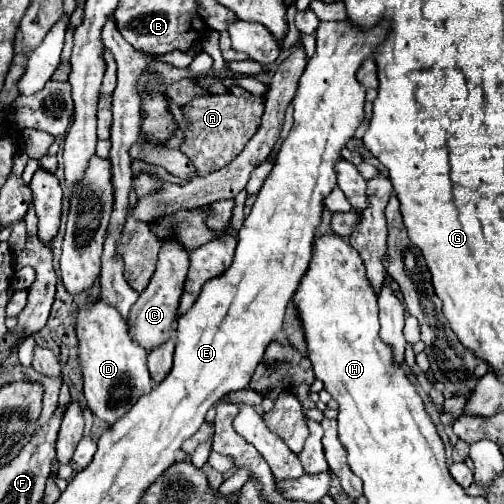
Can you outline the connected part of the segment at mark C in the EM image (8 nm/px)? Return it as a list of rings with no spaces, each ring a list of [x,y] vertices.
[[[164,243],[164,247],[160,247],[158,265],[156,265],[154,275],[152,275],[148,287],[140,293],[138,301],[134,303],[134,307],[130,309],[130,315],[126,319],[128,335],[132,337],[132,341],[136,341],[146,351],[156,349],[174,337],[174,327],[176,327],[176,319],[178,319],[176,313],[178,313],[180,297],[184,293],[186,273],[188,273],[188,253],[180,251],[180,247],[176,247],[174,243]]]

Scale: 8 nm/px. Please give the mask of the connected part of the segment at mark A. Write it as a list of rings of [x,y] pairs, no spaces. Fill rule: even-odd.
[[[232,93],[198,97],[190,105],[186,105],[184,115],[188,115],[192,125],[184,131],[186,139],[180,151],[186,153],[186,157],[194,163],[196,175],[204,177],[212,171],[218,171],[224,165],[228,165],[236,155],[240,155],[240,151],[258,131],[262,121],[262,111],[264,111],[262,97],[236,97]],[[192,141],[202,141],[202,143],[192,145]]]

